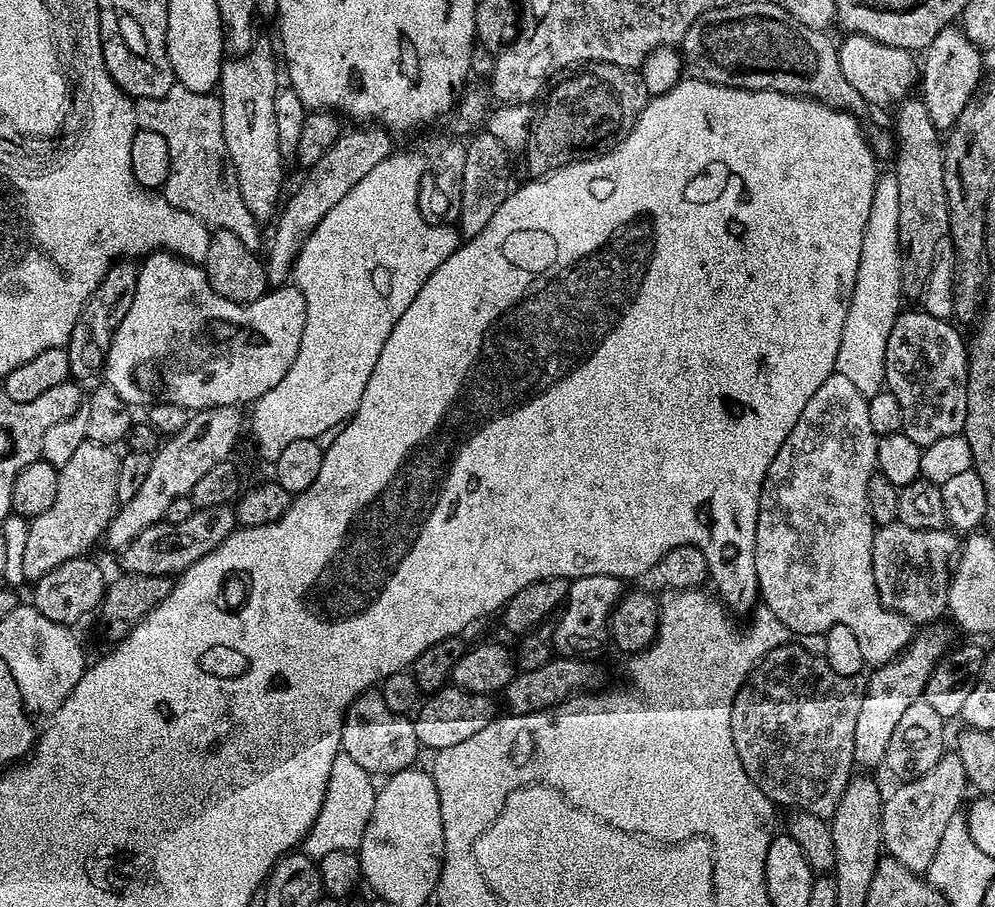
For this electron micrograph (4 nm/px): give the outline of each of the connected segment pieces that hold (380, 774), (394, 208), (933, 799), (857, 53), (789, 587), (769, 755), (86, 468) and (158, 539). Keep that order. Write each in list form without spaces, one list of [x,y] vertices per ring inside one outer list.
[[[376,690],[362,692],[349,706],[342,726],[340,746],[343,755],[354,758],[362,770],[371,772],[376,778],[387,778],[393,772],[413,767],[417,763],[416,755],[422,752],[412,720],[407,715],[390,710]]]
[[[404,152],[401,156],[388,156],[382,162],[378,162],[378,166],[374,166],[374,170],[370,170],[370,174],[362,178],[362,182],[354,185],[350,194],[346,194],[346,198],[342,198],[342,202],[338,202],[338,206],[334,206],[334,210],[330,210],[330,214],[326,214],[322,222],[318,222],[310,238],[302,246],[294,269],[295,287],[299,288],[300,293],[306,298],[306,330],[302,330],[302,346],[298,346],[298,358],[294,358],[290,370],[286,370],[286,378],[282,378],[282,382],[278,382],[274,390],[266,390],[266,394],[262,394],[262,398],[255,401],[250,408],[250,432],[252,428],[252,436],[256,439],[256,448],[260,451],[262,459],[274,462],[278,454],[282,454],[282,450],[290,446],[290,442],[298,438],[314,440],[323,437],[323,432],[331,433],[352,419],[356,407],[362,402],[362,390],[366,390],[366,382],[370,382],[370,374],[374,374],[374,362],[378,362],[378,354],[382,354],[382,346],[386,346],[386,338],[390,338],[390,330],[394,330],[398,318],[406,314],[406,306],[414,302],[418,290],[426,286],[426,278],[430,278],[430,274],[434,274],[434,270],[438,270],[438,266],[442,266],[442,262],[446,262],[446,258],[450,258],[450,254],[454,254],[460,247],[462,236],[455,227],[445,226],[440,222],[429,222],[426,216],[424,221],[424,216],[416,205],[416,195],[420,192],[420,179],[423,176],[424,160],[418,153]]]
[[[945,754],[934,766],[934,770],[899,786],[901,788],[887,793],[884,801],[884,809],[880,815],[882,844],[887,855],[902,862],[902,866],[917,874],[924,874],[934,862],[943,835],[947,833],[950,818],[959,813],[965,803],[964,791],[969,791],[970,788],[966,770],[962,770],[962,762],[957,756]]]
[[[848,34],[843,38],[845,40],[839,41],[836,50],[838,66],[846,82],[850,82],[854,90],[858,90],[861,101],[868,103],[869,100],[880,108],[886,107],[887,104],[896,106],[917,87],[918,60],[908,49],[879,44],[876,40],[855,34]]]
[[[833,372],[818,390],[814,390],[810,402],[806,402],[806,410],[802,410],[794,430],[790,430],[790,438],[782,442],[778,454],[774,454],[774,462],[770,462],[768,467],[768,477],[764,479],[764,485],[760,491],[760,509],[758,510],[758,526],[756,527],[756,537],[754,538],[754,570],[756,571],[756,587],[759,599],[763,607],[768,608],[787,626],[789,633],[800,636],[812,636],[815,632],[825,634],[835,624],[846,626],[858,638],[859,649],[862,650],[862,658],[865,665],[879,666],[888,664],[895,660],[912,640],[914,635],[914,625],[911,620],[907,620],[901,612],[892,612],[882,601],[878,590],[874,586],[874,570],[872,569],[872,534],[874,525],[868,507],[866,506],[866,482],[877,471],[876,466],[876,442],[877,435],[870,426],[870,410],[868,409],[868,397],[858,394],[856,387],[847,378],[842,378],[842,374]]]
[[[795,642],[779,644],[777,648],[767,652],[763,660],[753,668],[751,676],[744,681],[738,694],[732,700],[730,730],[734,734],[734,746],[738,750],[738,758],[742,758],[742,766],[746,770],[746,774],[750,774],[750,778],[756,783],[758,790],[762,790],[762,794],[766,794],[766,798],[770,798],[773,804],[777,806],[789,804],[789,809],[831,818],[846,790],[848,781],[854,775],[854,726],[858,723],[858,710],[862,706],[864,685],[863,679],[855,676],[843,677],[842,674],[835,673],[823,655],[816,653],[815,656],[810,649],[803,648],[802,645],[795,644]]]
[[[86,439],[71,455],[70,462],[58,469],[54,503],[27,521],[28,533],[20,552],[20,572],[29,582],[42,579],[50,570],[62,566],[62,562],[87,557],[91,553],[88,551],[101,543],[118,507],[116,491],[121,453],[116,451],[115,447]]]
[[[232,504],[197,508],[190,514],[190,518],[186,518],[186,522],[161,522],[142,530],[142,534],[138,534],[138,538],[134,538],[134,542],[130,542],[130,546],[119,553],[120,564],[124,567],[121,569],[125,573],[175,577],[210,554],[210,550],[217,548],[237,527],[236,509]]]

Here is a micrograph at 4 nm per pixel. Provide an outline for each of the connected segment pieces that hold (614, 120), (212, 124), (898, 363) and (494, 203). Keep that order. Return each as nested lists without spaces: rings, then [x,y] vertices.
[[[585,62],[573,67],[567,75],[560,79],[557,79],[547,89],[546,95],[543,97],[543,100],[545,99],[544,109],[541,112],[539,109],[532,125],[528,147],[522,153],[522,159],[528,163],[529,173],[527,175],[532,178],[546,177],[551,172],[556,172],[568,164],[576,164],[579,160],[593,160],[594,157],[602,156],[605,152],[615,148],[630,134],[630,130],[638,122],[642,110],[650,99],[643,75],[631,68]]]
[[[173,83],[172,89],[162,98],[142,98],[135,101],[134,107],[137,125],[162,134],[170,149],[170,174],[162,189],[166,202],[199,223],[207,224],[209,229],[230,230],[230,234],[238,234],[248,248],[259,249],[261,225],[254,214],[246,210],[246,202],[242,202],[236,185],[236,173],[232,171],[226,138],[222,134],[219,95],[195,92]]]
[[[922,310],[901,311],[886,342],[886,358],[883,360],[884,383],[887,391],[894,394],[902,410],[901,431],[921,448],[933,445],[941,438],[959,435],[966,418],[966,394],[968,393],[967,343],[953,327],[951,321],[934,318]]]
[[[486,130],[478,132],[471,137],[472,141],[467,141],[466,166],[462,170],[458,228],[468,238],[482,234],[482,230],[486,230],[486,222],[494,218],[494,210],[498,210],[498,206],[502,206],[502,202],[506,202],[506,198],[514,191],[512,164],[508,161],[510,159],[508,149],[502,146],[498,138],[494,138],[494,134]]]

